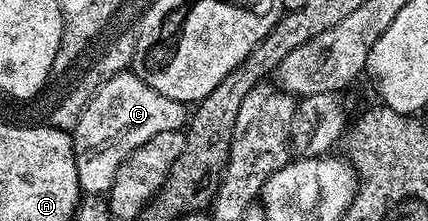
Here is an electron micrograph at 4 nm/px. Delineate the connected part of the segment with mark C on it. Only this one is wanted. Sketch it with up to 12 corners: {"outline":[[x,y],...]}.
{"outline":[[132,70],[94,92],[71,132],[82,192],[104,196],[117,167],[186,104]]}

